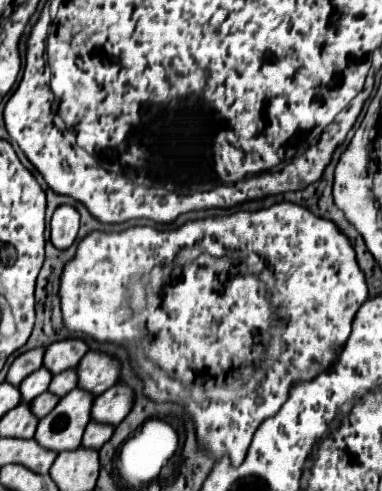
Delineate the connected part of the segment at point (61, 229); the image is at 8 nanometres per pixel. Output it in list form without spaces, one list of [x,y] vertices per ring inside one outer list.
[[[60,206],[50,222],[50,232],[52,232],[52,244],[58,250],[66,250],[74,244],[78,236],[78,226],[80,226],[80,216],[76,208],[72,206]]]

